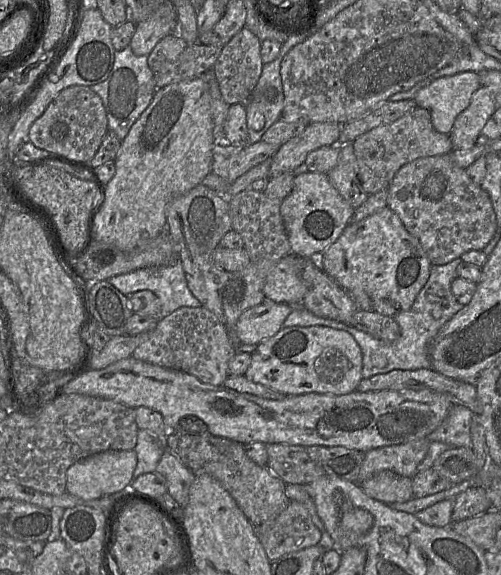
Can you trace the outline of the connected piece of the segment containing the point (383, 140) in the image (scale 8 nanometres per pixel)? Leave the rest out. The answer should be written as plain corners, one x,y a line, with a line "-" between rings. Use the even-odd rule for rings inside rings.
419,106
393,122
365,132
351,145
357,159
360,185
368,194
388,190
403,165
422,157
448,154
454,149
450,136
436,131
429,112

